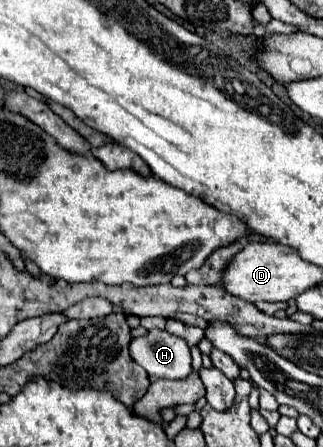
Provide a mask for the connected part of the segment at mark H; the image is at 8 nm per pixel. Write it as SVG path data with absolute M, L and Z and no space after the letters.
M150 329L146 337L132 339L130 357L144 367L150 377L158 379L182 381L192 371L192 357L186 341L160 329Z

